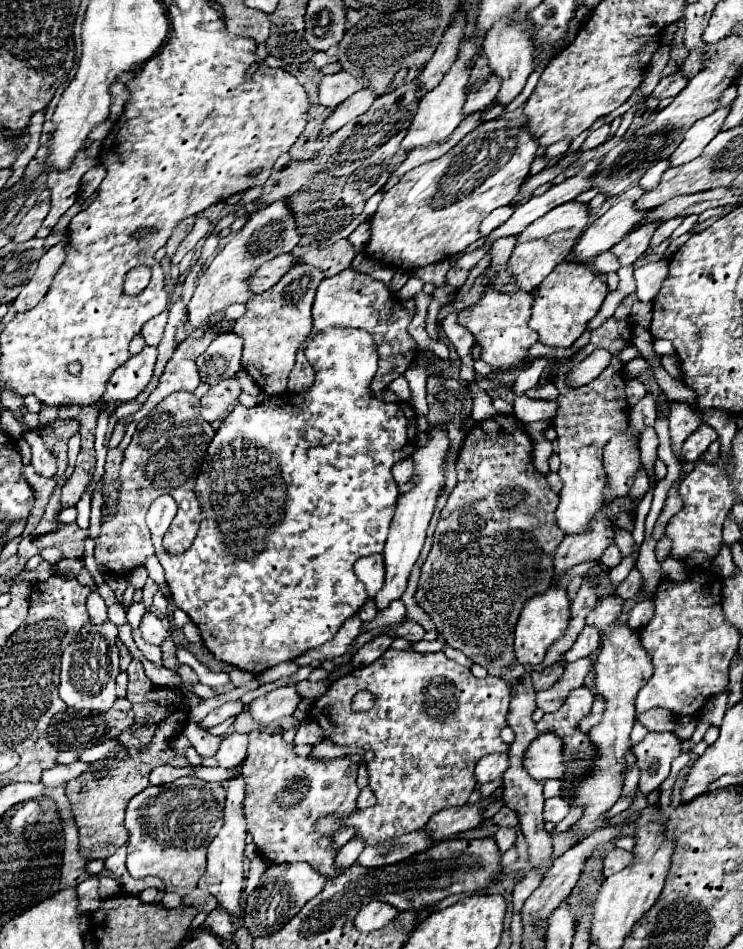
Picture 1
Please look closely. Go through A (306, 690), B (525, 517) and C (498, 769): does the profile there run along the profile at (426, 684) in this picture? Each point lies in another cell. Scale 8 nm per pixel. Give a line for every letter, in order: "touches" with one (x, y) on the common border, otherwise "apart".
A: touches (323, 693)
B: touches (509, 693)
C: touches (481, 758)

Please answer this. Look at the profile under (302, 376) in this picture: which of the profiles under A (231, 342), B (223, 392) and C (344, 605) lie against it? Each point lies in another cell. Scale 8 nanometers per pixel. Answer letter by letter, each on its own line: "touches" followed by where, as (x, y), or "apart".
A: apart
B: apart
C: touches (310, 385)

